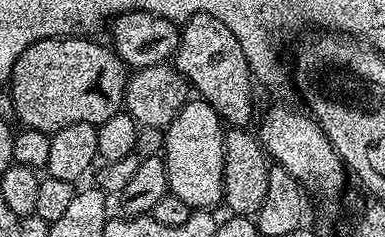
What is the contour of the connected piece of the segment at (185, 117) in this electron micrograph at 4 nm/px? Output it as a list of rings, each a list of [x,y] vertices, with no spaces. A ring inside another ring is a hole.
[[[189,100],[174,116],[174,120],[164,130],[164,147],[162,157],[168,169],[168,188],[170,193],[178,196],[178,200],[186,200],[186,204],[198,210],[208,210],[220,206],[224,197],[224,135],[225,123],[220,113],[208,102]]]

